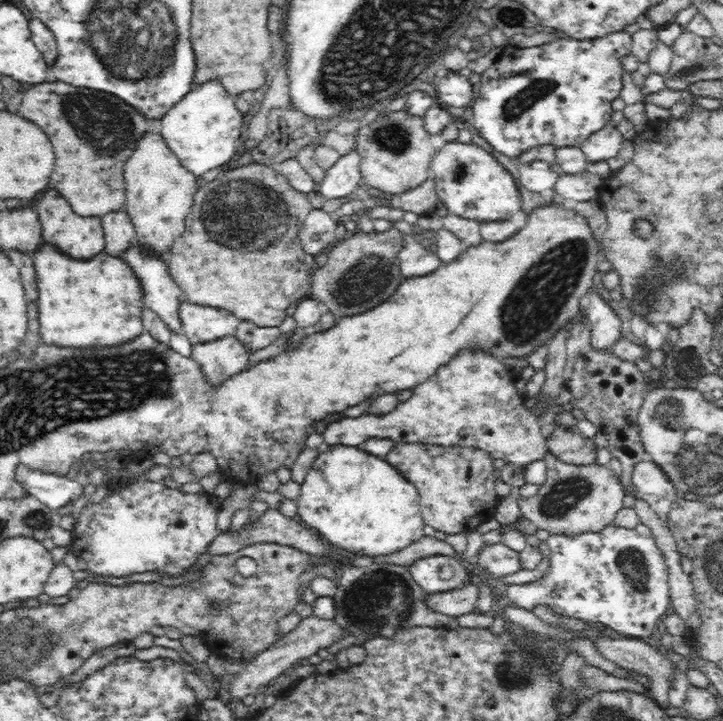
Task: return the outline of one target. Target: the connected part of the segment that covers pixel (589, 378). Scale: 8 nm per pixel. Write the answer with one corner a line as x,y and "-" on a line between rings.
570,323
567,326
570,337
567,342
568,361
561,380
559,400
570,402
572,408
584,412
584,418
592,422
598,431
608,438
608,450
612,459
620,461
623,485
630,484
632,469
637,462
646,461
650,456
641,446
637,425
637,412
648,391
647,379
642,375
642,368
622,363
613,354
598,355
590,346
588,324

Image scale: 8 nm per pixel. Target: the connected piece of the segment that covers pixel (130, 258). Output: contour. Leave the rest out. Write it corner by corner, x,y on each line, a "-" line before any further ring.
137,239
128,245
128,248
123,252
122,259
129,264
133,277
136,278
140,289
142,289
144,306
160,315
164,322
168,323
172,332
180,332
179,304
182,300
182,293
180,288
172,281
168,264
166,264
166,260
162,258
160,252
151,246
147,246
147,244
140,243

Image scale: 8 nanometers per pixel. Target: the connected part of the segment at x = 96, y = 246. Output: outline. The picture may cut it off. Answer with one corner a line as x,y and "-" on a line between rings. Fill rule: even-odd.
56,189
44,190
34,200
43,227
42,242
58,246
65,254
76,259
90,259
107,248
103,219
100,216
77,214
72,205

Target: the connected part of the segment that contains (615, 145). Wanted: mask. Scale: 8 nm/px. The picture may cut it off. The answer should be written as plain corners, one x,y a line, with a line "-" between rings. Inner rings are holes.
611,123
588,137
581,149
590,163
604,162
618,154
624,140
620,131

